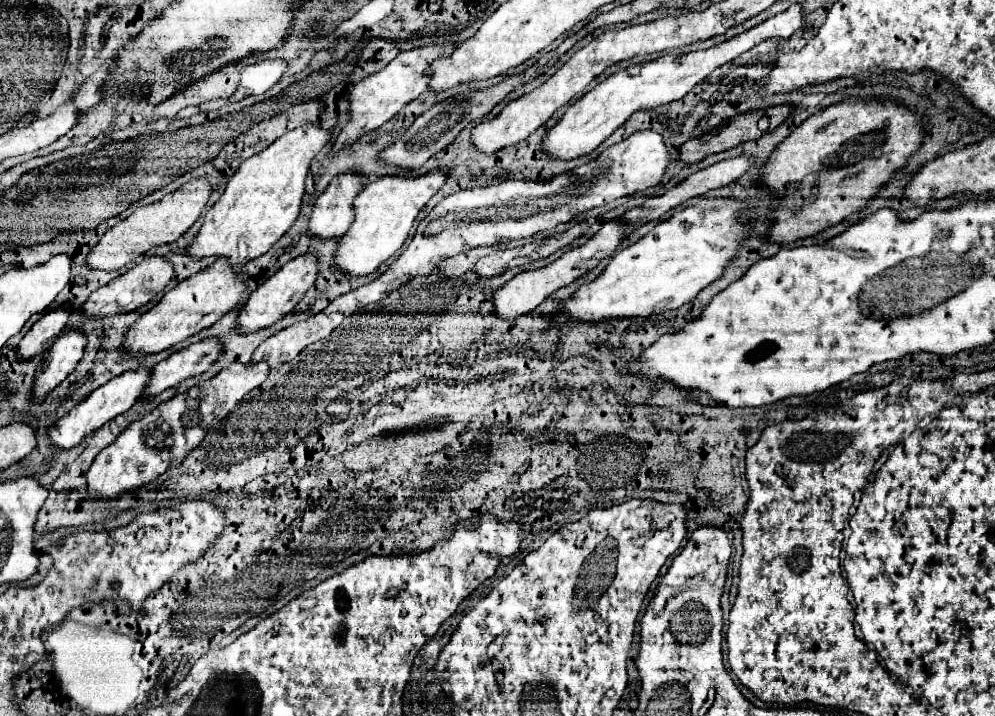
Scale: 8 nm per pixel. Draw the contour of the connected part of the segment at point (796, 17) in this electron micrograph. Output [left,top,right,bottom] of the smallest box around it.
[542,7,804,159]

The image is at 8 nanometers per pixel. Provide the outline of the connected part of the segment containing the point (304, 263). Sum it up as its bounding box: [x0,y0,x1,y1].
[238,253,318,333]

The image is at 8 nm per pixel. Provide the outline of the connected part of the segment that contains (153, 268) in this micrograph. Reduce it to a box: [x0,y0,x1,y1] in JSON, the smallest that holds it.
[82,255,174,315]

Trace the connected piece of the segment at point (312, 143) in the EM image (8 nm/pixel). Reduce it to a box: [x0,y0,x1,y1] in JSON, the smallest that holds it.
[188,123,332,267]

